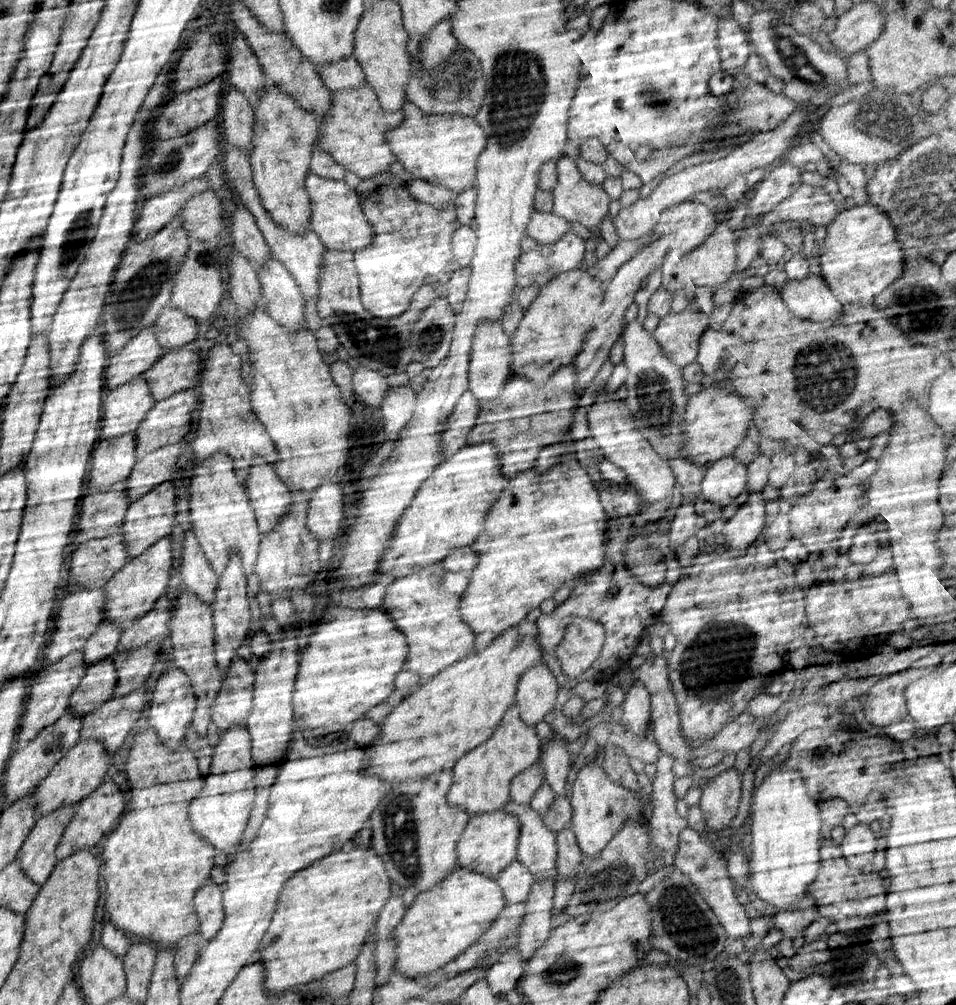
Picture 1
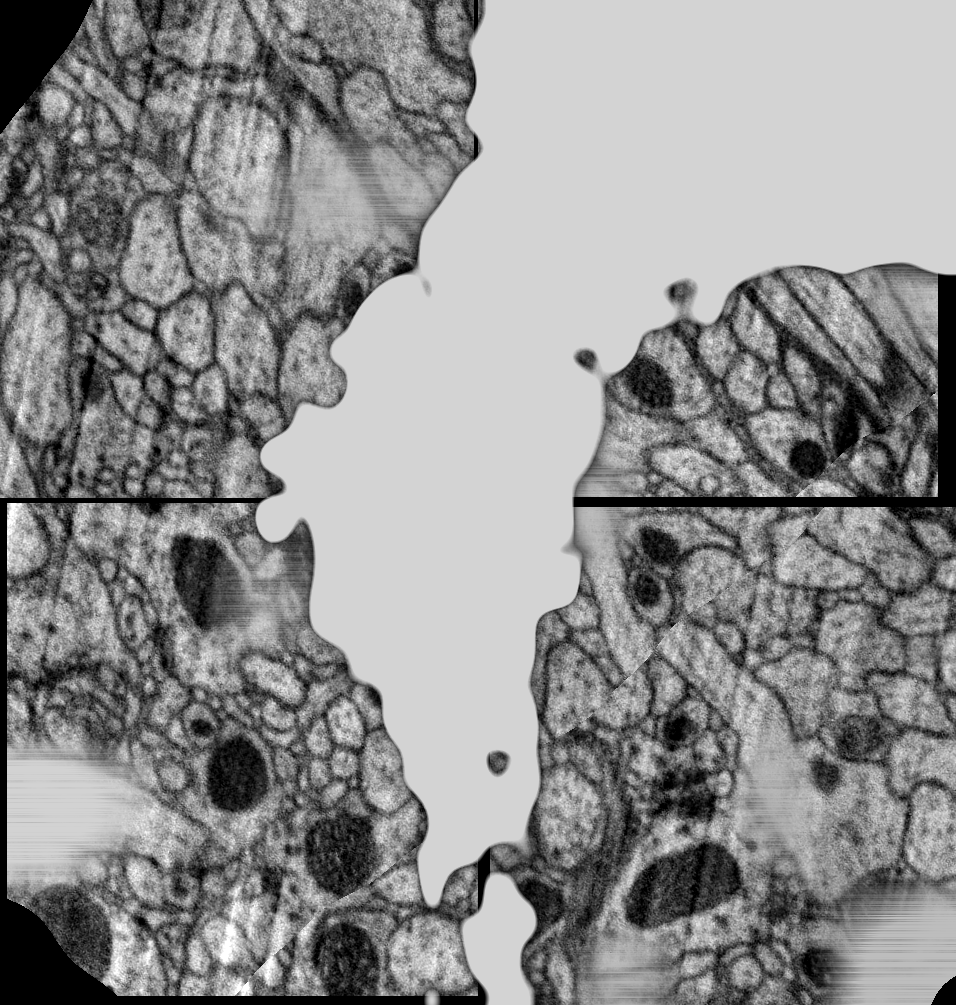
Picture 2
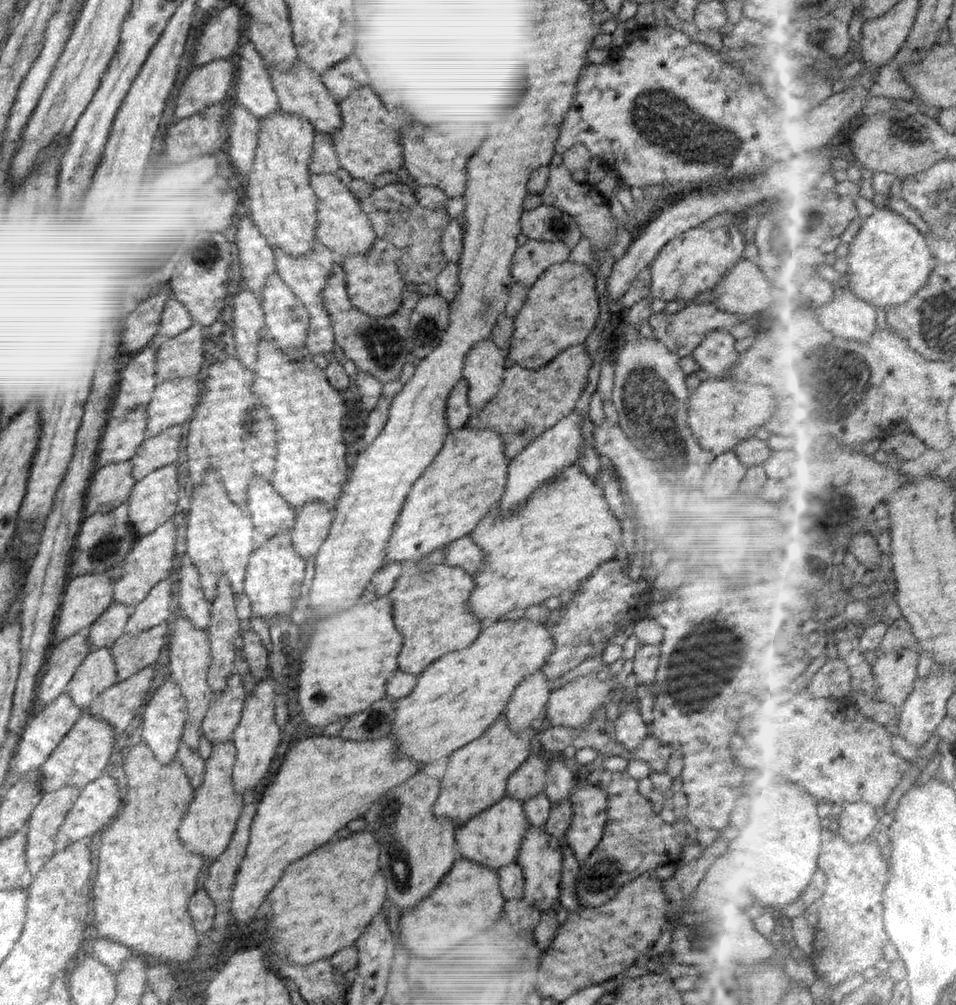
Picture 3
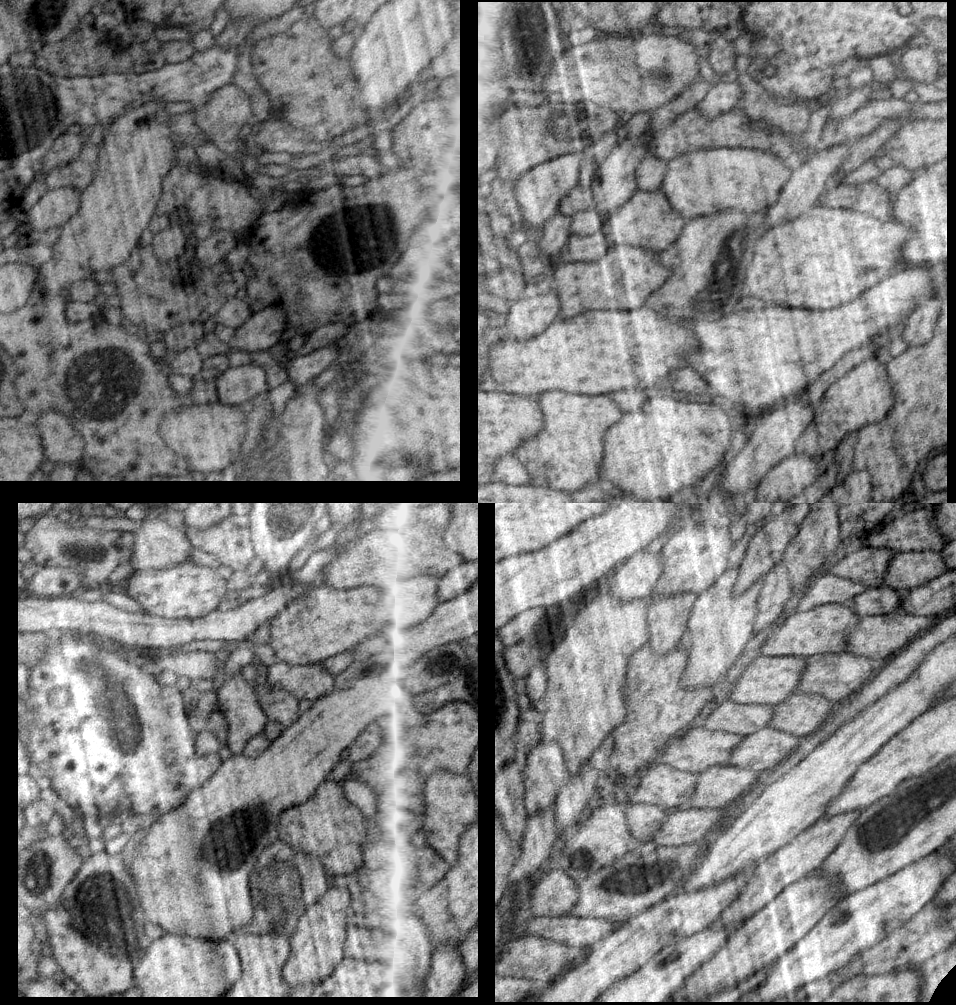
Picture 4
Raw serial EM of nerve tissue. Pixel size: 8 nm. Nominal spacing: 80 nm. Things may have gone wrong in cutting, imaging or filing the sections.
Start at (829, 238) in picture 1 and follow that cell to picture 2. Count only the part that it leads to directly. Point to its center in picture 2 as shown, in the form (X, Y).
(429, 954)

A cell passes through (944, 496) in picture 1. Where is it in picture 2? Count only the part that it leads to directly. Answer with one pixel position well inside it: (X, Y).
(144, 878)

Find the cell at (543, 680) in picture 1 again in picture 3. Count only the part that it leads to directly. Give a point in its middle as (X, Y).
(530, 700)

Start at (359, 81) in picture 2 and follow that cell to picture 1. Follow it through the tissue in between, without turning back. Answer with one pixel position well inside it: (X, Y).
(220, 813)

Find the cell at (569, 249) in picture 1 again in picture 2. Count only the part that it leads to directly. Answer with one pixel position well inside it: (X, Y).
(669, 688)

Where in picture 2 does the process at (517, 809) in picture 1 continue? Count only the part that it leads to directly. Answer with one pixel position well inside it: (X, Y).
(139, 350)

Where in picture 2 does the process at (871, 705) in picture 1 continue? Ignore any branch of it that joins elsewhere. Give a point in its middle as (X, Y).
(70, 737)

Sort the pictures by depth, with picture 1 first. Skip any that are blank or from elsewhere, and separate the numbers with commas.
1, 4, 3, 2

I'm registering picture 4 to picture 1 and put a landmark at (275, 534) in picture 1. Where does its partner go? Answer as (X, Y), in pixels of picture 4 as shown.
(681, 596)

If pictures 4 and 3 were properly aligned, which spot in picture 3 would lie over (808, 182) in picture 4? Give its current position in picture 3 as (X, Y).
(374, 960)

